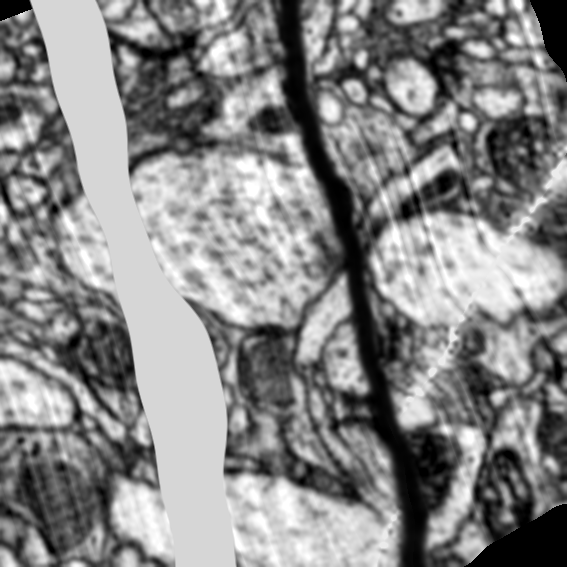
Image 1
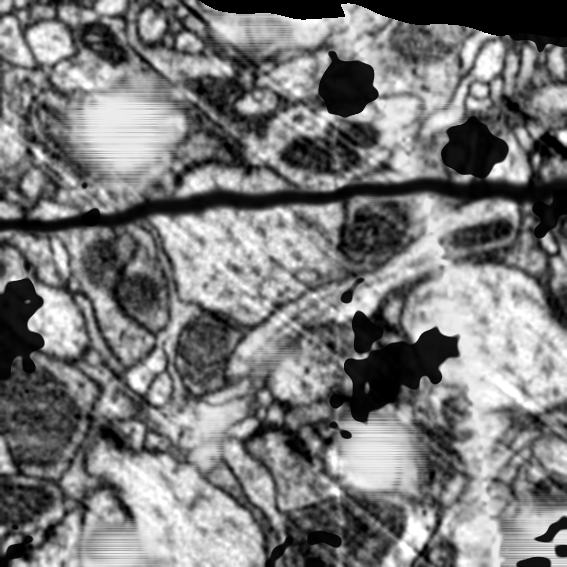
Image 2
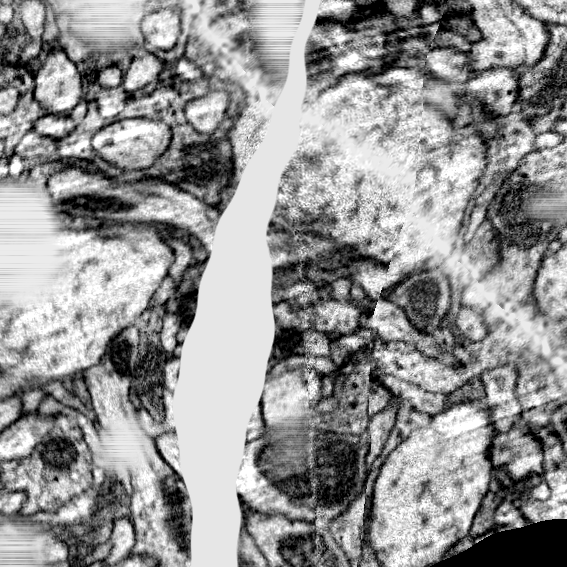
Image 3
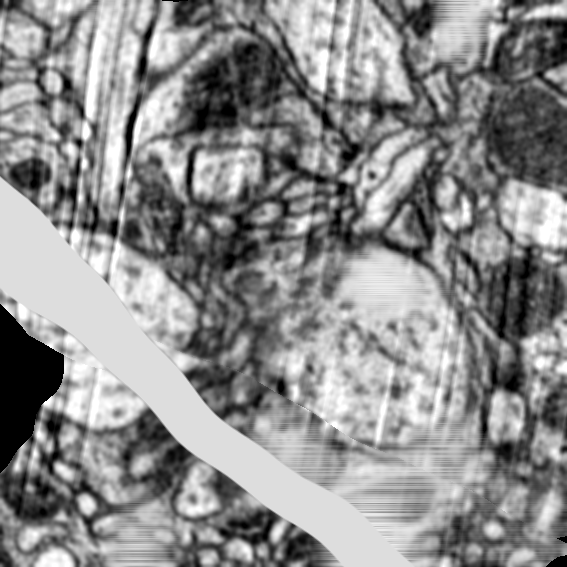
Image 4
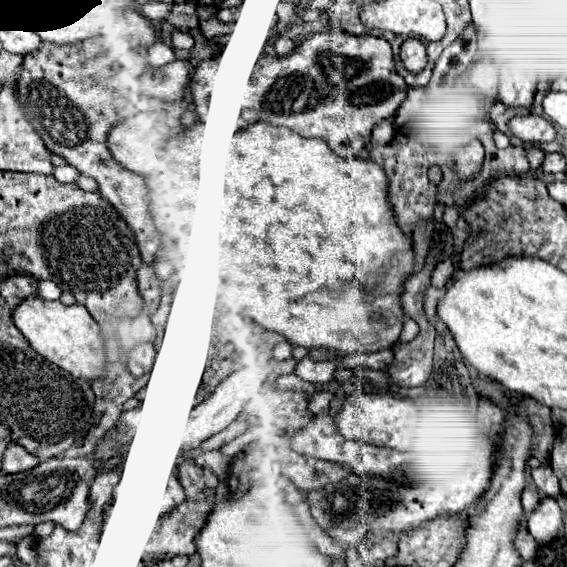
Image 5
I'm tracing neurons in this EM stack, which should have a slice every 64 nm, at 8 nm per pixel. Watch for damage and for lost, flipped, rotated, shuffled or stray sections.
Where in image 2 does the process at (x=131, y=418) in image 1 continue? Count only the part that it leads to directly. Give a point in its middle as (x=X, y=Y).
(x=98, y=253)

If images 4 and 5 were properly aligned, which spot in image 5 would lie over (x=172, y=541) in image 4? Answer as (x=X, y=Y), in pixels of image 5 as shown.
(x=496, y=128)

